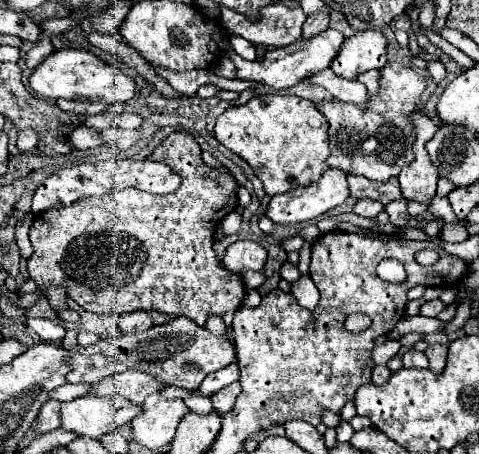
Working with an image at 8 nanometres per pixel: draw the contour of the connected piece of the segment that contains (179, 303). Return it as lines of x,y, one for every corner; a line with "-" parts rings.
172,133
166,141
162,141
162,145
152,153
154,161
164,161
168,167
176,169
176,173
182,175
182,187
172,193
172,195
164,195
164,197
156,197
156,195
150,195
150,193
136,193
136,189
124,189
124,191
116,191
116,193
108,193
104,197
86,197
86,199
78,199
76,203
68,205
68,207
60,207
60,209
50,209
48,212
40,212
35,215
33,223
29,230
29,239
33,247
32,257
28,259
28,273
30,273
30,279
36,281
38,289
36,293
20,294
18,297
18,303
22,307
32,307
36,305
36,301
40,299
40,293
44,293
50,285
56,285
56,287
64,287
66,289
66,295
70,299
74,299
84,311
92,311
92,313
118,313
122,315
124,311
138,311
138,309
144,309
144,311
162,311
162,313
168,313
168,315
174,315
174,317
190,317
192,321
196,321
198,325
204,325
206,319
210,315
224,315
226,311
234,311
234,309
240,309
240,303
242,303
242,297
244,297
244,285
242,285
242,279
230,271
224,271
222,263
218,263
216,259
216,253
212,249
214,241
214,231
218,227
218,223
222,221
222,217
230,211
226,209
226,205
236,205
238,203
238,197
236,197
236,189
238,189
238,183
236,179
228,173
228,169
212,169
208,167
204,161
202,161
202,151
200,151
200,145
196,143
196,139
188,133

